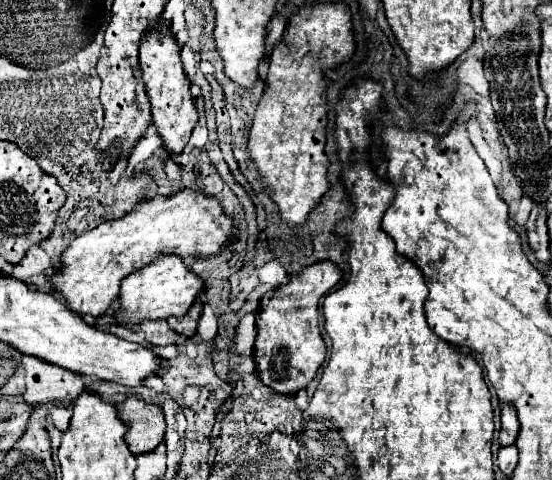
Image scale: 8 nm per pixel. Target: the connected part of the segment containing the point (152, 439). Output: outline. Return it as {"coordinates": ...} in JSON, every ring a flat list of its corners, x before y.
{"coordinates":[[128,397,126,401,118,403,116,409,120,419,128,425,124,439,134,455,154,451,162,443,166,421,162,419,162,409,158,405]]}

